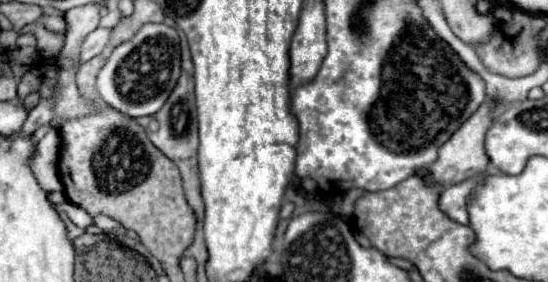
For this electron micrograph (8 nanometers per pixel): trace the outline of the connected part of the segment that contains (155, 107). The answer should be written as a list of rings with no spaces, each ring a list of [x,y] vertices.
[[[147,23],[139,33],[115,47],[113,55],[99,71],[97,89],[103,101],[129,117],[143,117],[157,113],[167,101],[179,79],[179,35],[173,27],[163,23]]]

